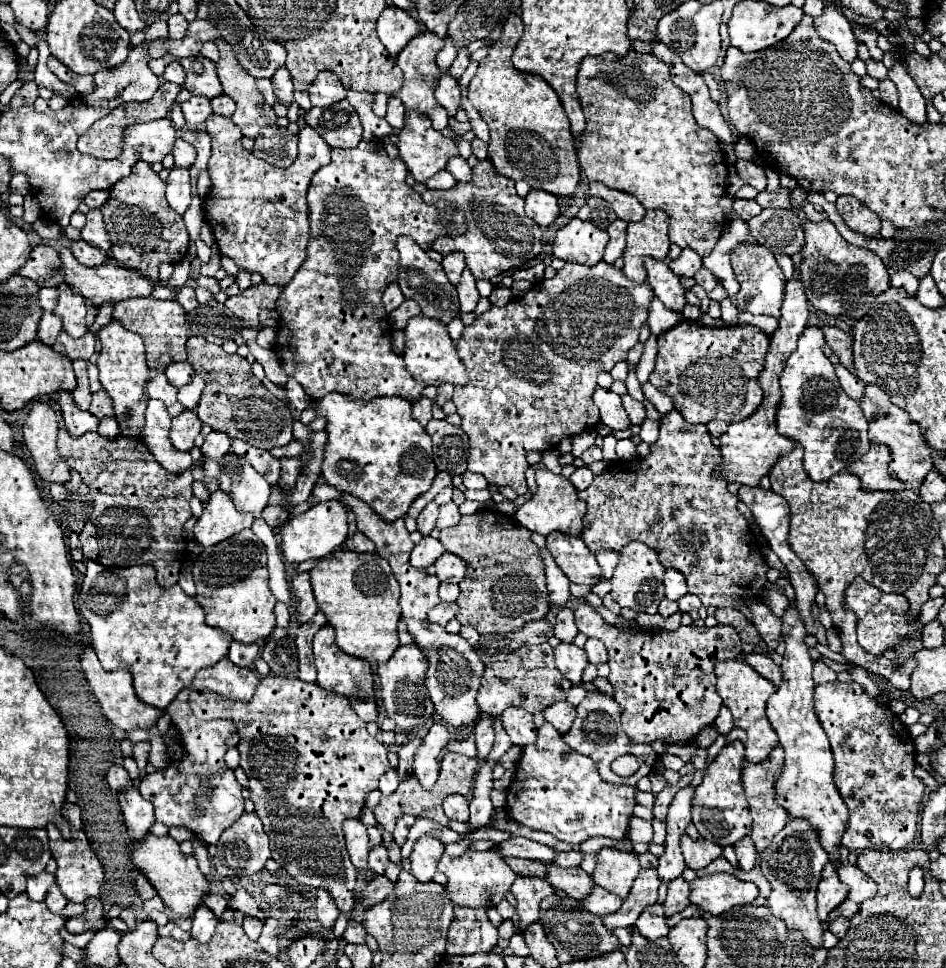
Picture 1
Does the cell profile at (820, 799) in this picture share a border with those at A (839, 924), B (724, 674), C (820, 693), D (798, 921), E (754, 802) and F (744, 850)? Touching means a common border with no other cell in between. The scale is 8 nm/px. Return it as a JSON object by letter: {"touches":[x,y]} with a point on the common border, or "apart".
{"A":"apart","B":{"touches":[767,716]},"C":{"touches":[833,764]},"D":{"touches":[816,835]},"E":{"touches":[774,782]},"F":"apart"}

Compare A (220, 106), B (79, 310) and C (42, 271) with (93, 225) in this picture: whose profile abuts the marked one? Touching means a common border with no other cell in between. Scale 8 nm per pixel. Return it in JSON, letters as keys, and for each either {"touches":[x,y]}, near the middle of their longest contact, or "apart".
{"A":"apart","B":"apart","C":"apart"}

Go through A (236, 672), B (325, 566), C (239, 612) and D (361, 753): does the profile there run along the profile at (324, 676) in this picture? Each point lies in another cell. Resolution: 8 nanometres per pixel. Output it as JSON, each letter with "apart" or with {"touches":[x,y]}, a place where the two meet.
{"A":"apart","B":{"touches":[347,652]},"C":"apart","D":{"touches":[345,697]}}

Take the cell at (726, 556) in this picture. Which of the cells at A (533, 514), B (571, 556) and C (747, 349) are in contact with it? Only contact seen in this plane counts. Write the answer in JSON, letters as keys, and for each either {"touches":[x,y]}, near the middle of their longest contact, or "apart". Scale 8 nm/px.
{"A":{"touches":[584,513]},"B":{"touches":[586,545]},"C":{"touches":[687,420]}}

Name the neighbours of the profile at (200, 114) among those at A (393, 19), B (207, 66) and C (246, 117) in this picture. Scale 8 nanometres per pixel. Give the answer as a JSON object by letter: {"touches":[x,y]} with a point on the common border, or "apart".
{"A":"apart","B":{"touches":[202,96]},"C":"apart"}

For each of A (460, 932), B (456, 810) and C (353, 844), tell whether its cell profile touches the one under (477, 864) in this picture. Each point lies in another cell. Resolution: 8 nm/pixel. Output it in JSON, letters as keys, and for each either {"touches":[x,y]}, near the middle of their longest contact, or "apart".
{"A":{"touches":[469,906]},"B":"apart","C":"apart"}

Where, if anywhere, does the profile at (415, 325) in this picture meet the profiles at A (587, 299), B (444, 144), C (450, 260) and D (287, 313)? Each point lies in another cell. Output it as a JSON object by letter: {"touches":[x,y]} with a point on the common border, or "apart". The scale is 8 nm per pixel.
{"A":{"touches":[462,364]},"B":"apart","C":"apart","D":{"touches":[410,373]}}

